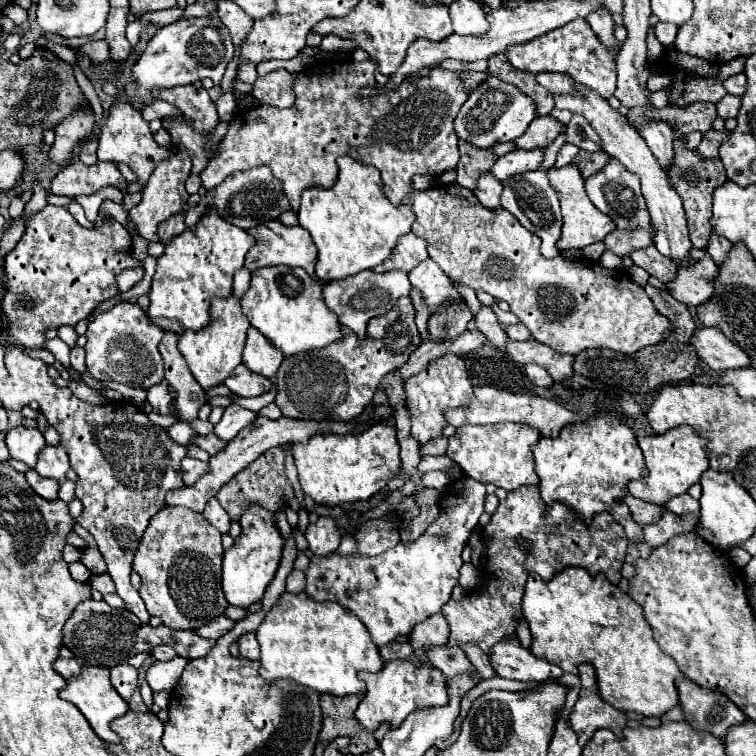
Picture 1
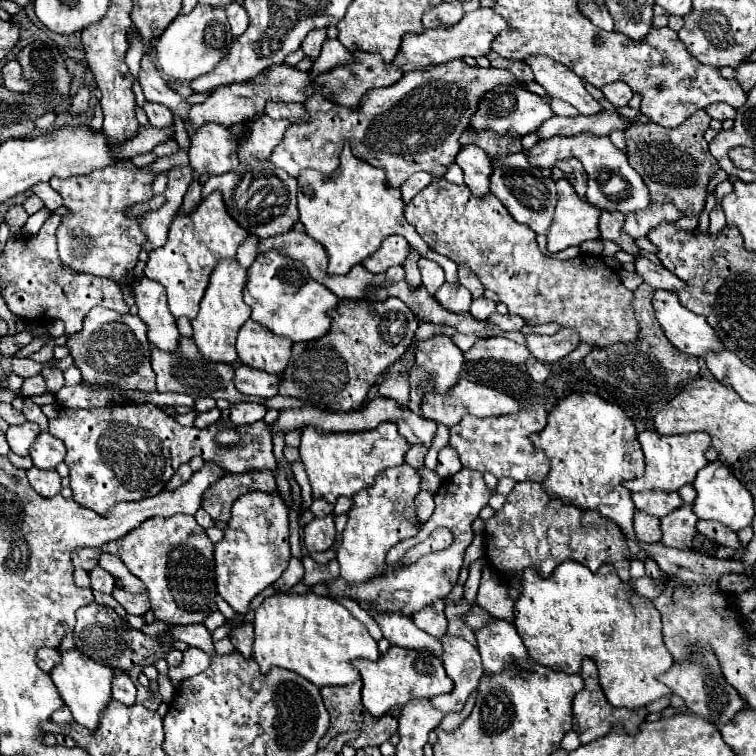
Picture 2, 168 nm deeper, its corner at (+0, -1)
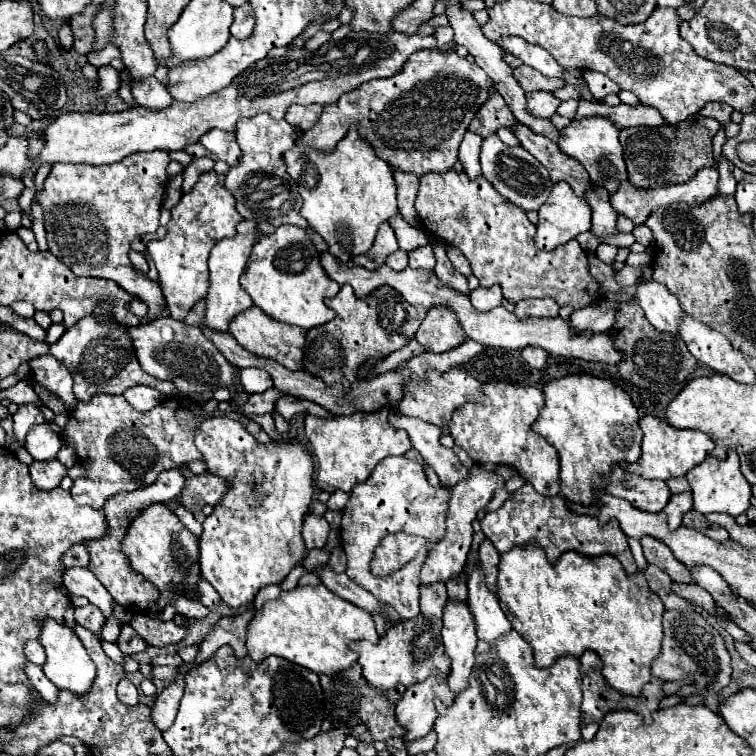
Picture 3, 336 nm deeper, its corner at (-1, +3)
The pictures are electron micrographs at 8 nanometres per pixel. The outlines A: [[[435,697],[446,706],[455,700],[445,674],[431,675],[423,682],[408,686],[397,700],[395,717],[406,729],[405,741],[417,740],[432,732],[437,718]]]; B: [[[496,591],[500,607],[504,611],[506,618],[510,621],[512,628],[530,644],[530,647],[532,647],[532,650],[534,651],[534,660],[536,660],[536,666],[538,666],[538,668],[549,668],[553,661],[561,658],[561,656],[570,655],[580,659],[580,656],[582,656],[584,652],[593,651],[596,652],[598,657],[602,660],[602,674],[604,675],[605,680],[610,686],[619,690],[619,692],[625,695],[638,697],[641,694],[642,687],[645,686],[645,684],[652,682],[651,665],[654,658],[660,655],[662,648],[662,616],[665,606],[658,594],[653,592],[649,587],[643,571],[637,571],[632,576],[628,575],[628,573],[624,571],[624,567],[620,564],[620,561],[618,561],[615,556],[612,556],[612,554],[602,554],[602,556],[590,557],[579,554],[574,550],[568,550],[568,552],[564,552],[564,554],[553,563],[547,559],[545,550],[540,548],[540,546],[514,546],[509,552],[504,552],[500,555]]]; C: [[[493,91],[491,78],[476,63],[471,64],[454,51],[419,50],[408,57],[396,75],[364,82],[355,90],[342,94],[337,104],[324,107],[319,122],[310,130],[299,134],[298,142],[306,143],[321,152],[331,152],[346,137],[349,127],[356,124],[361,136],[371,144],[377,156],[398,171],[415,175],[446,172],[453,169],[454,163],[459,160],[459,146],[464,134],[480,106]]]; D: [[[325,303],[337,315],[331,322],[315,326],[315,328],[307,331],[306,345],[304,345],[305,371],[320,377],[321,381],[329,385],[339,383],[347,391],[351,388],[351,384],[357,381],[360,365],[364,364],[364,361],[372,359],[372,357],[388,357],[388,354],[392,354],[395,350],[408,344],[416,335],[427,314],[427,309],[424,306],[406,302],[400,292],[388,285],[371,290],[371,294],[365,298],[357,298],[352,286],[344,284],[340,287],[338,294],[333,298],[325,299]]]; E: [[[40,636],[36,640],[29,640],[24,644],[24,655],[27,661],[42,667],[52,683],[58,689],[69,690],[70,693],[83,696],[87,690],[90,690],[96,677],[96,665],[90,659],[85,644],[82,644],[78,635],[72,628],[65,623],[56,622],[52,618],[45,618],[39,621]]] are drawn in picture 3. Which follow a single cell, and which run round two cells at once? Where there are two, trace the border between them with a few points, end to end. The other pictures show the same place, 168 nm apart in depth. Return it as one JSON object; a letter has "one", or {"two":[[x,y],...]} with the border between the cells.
{"A":"one","B":"one","C":"one","D":"one","E":{"two":[[37,638],[44,652],[42,666]]}}

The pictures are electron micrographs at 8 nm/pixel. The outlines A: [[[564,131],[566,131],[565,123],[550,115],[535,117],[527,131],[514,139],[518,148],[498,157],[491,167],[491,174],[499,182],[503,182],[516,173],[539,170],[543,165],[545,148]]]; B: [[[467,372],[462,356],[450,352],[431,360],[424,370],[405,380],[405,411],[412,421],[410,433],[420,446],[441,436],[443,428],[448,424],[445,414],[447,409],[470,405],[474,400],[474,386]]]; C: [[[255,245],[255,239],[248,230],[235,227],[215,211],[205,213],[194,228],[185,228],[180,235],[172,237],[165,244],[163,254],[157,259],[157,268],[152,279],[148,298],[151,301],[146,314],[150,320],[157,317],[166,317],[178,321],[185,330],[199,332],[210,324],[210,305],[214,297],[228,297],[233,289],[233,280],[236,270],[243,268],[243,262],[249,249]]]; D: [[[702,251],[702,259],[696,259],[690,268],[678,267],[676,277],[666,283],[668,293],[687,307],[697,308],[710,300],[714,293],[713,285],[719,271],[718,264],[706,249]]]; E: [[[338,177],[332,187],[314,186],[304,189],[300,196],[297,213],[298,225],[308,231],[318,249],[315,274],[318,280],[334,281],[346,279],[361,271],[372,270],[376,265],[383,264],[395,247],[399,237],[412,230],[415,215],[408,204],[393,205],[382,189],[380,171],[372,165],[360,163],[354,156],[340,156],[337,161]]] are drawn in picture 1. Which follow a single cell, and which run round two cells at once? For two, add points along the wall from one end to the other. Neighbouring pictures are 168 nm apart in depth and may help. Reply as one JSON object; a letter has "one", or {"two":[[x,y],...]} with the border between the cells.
{"A":{"two":[[517,148],[531,148],[544,148]]},"B":"one","C":"one","D":"one","E":"one"}

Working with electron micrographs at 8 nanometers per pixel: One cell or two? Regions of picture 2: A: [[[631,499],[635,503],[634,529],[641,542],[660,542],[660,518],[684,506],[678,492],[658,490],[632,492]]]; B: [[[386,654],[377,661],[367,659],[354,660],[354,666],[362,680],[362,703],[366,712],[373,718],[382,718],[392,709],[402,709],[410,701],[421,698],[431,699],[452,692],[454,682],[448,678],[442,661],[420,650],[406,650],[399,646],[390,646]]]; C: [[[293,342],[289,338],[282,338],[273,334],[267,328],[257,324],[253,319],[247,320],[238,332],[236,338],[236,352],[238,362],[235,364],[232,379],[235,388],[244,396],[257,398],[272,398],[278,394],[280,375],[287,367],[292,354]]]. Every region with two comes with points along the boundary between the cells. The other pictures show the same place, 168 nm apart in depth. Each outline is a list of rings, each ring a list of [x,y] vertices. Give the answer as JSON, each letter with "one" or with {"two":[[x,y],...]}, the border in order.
{"A":{"two":[[636,509],[642,509],[659,519]]},"B":"one","C":{"two":[[239,363],[242,362],[251,367],[279,375]]}}

